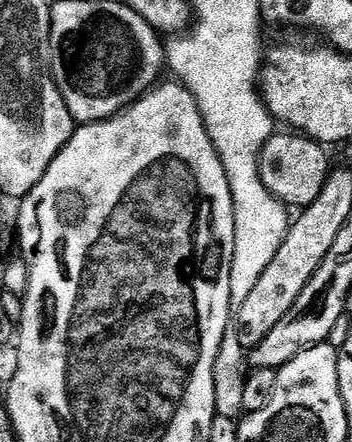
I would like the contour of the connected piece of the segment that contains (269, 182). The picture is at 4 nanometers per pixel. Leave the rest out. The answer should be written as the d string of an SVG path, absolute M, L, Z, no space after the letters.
M274 133L266 141L260 151L260 176L262 185L270 189L272 196L289 209L309 207L322 193L322 185L326 185L330 164L325 144L308 138L303 133Z

